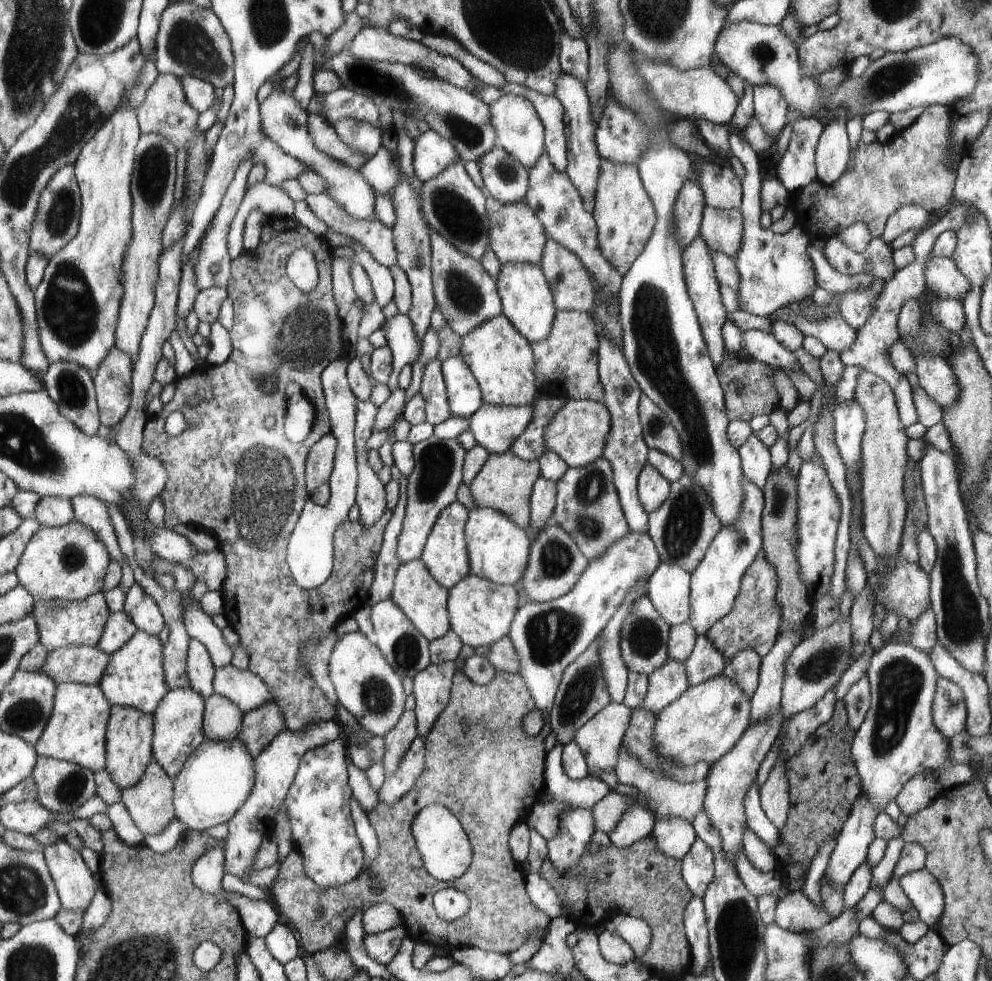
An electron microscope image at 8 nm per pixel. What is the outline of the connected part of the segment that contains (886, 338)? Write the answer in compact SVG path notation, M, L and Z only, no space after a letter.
M955 202L954 207L950 208L944 216L928 225L924 232L918 233L912 241L911 247L914 253L914 260L903 269L896 271L896 276L884 284L880 298L878 298L873 315L867 320L864 328L857 334L853 345L844 352L839 354L840 360L844 366L862 367L866 371L873 372L886 380L892 388L892 392L896 397L897 409L902 424L906 427L912 426L919 422L917 410L914 406L913 391L908 383L906 376L897 372L890 366L886 357L886 350L890 348L893 342L900 338L897 330L898 311L902 303L908 299L916 299L918 302L922 300L922 296L927 288L926 267L929 256L933 254L933 246L936 238L944 231L958 232L964 228L965 223L969 220L969 215L973 212L970 203Z

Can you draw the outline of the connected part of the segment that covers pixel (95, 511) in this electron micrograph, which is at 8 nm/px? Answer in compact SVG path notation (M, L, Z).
M86 495L71 498L70 502L75 520L97 534L97 537L104 543L110 560L119 563L122 570L125 556L118 546L114 526L112 526L107 510L108 505L96 497Z

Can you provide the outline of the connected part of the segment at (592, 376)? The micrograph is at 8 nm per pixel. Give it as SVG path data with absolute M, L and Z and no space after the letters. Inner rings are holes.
M558 311L549 337L530 343L538 394L554 395L565 400L590 399L602 403L605 398L598 376L598 347L598 328L587 312Z

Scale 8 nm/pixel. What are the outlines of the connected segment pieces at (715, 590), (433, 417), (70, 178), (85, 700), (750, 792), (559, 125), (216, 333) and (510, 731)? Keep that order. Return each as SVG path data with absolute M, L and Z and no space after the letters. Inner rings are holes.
M743 476L744 500L740 518L733 527L721 527L710 543L703 561L691 574L689 582L690 616L687 623L691 625L698 637L704 636L721 618L732 610L738 594L744 571L762 553L761 518L765 505L763 491Z
M431 361L425 368L419 393L424 397L425 422L433 427L450 418L446 387L441 373L441 362Z
M74 165L62 167L47 182L39 196L35 219L30 229L28 254L41 255L45 259L61 251L75 236L81 215L81 190L74 174Z
M57 684L53 709L40 740L33 746L38 755L77 764L93 773L105 768L105 736L111 704L100 685Z
M756 777L750 788L747 790L744 799L744 808L746 815L746 824L756 836L765 842L769 849L774 852L774 847L781 838L779 830L768 820L764 809L761 807L761 800L758 787L755 784Z
M505 83L498 89L503 93L514 93L531 100L531 105L536 109L545 130L545 152L554 168L564 173L568 161L567 138L563 121L565 112L562 103L555 96L541 95L522 85Z
M217 320L210 324L210 334L206 342L196 347L196 353L200 359L204 359L207 366L220 366L224 364L231 353L231 338L229 330L226 330Z
M458 670L454 673L453 685L450 691L450 698L446 708L444 708L442 714L437 718L433 729L428 732L425 736L425 767L420 775L420 778L415 782L415 785L410 789L410 792L407 792L397 803L394 803L394 806L387 807L385 804L379 802L379 805L370 813L367 817L369 823L374 829L375 835L379 840L380 852L376 857L376 860L369 864L364 870L350 883L343 884L338 888L321 888L317 884L314 884L314 881L311 878L308 878L308 875L305 874L303 858L302 855L292 848L290 854L287 854L287 857L280 863L280 869L278 870L278 875L273 880L272 885L268 888L270 894L274 894L274 900L276 900L276 906L278 906L278 913L280 914L282 920L286 921L288 924L292 922L298 930L297 938L302 943L302 948L306 950L309 955L320 952L321 950L338 946L342 940L344 940L345 934L345 921L344 921L344 910L346 908L360 907L364 908L368 905L373 905L376 903L388 903L394 906L396 910L400 913L400 916L403 918L404 927L407 930L408 936L412 937L416 942L427 942L432 946L438 948L438 950L449 952L452 948L456 947L478 947L485 951L496 951L501 953L509 953L515 950L518 950L524 942L526 942L527 936L530 933L538 931L541 934L543 940L545 939L545 934L547 933L547 926L550 924L551 918L548 917L545 913L540 911L532 904L530 897L528 896L527 890L525 889L525 875L526 873L513 858L510 852L509 840L513 837L514 828L518 823L525 822L527 820L528 814L535 810L537 798L540 793L543 792L545 784L543 783L544 769L545 769L545 750L544 742L540 735L537 737L526 736L523 730L521 729L521 722L525 714L531 712L535 707L534 699L531 697L530 691L526 686L526 683L523 681L523 678L501 670L495 670L494 678L485 685L478 685L475 682L472 682L461 670ZM432 802L443 803L448 805L449 811L452 812L454 816L460 821L460 824L463 826L464 832L467 834L468 840L471 844L471 849L473 852L473 857L468 867L468 870L460 878L449 881L439 881L437 878L430 876L426 870L423 858L421 857L414 837L412 837L412 831L410 824L414 820L414 816L428 804ZM446 887L454 887L459 891L462 891L468 898L469 909L466 911L466 916L458 918L455 922L447 922L442 920L435 911L433 905L433 894L437 893L440 889L445 889Z

